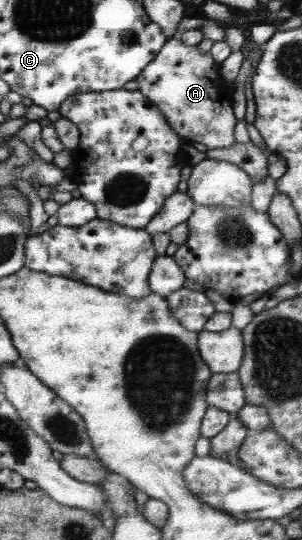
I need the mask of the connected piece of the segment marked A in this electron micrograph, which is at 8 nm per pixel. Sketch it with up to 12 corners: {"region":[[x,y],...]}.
{"region":[[169,37],[135,81],[181,139],[234,144],[209,52]]}

